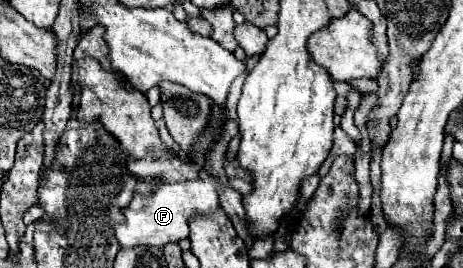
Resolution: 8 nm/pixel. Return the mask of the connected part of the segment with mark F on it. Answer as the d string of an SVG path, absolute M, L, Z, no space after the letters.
M202 170L200 178L196 180L180 180L180 182L164 182L150 194L134 194L132 202L122 208L124 222L114 224L114 236L122 248L134 248L134 246L156 246L162 248L170 242L178 242L182 238L188 238L188 218L192 214L202 212L214 212L220 208L218 202L218 178L206 174Z

